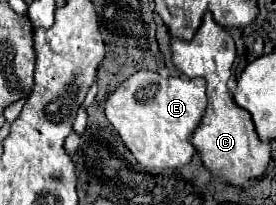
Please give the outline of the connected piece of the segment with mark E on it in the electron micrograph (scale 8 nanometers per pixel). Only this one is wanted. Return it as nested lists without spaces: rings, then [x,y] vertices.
[[[139,71],[123,81],[107,99],[105,115],[141,165],[175,169],[187,165],[197,155],[191,135],[199,127],[205,107],[207,97],[203,79],[161,77],[155,71]]]

